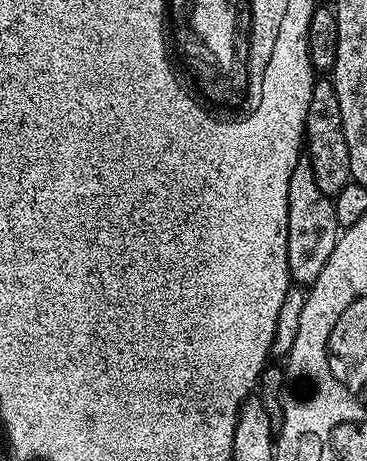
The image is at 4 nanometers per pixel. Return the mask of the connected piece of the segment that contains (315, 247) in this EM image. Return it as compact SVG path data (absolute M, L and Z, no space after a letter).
M308 159L297 161L295 170L291 170L289 187L289 221L287 222L287 266L289 278L294 285L308 286L319 278L331 250L339 235L339 225L335 218L333 197L323 194L315 183L315 170L311 170Z

